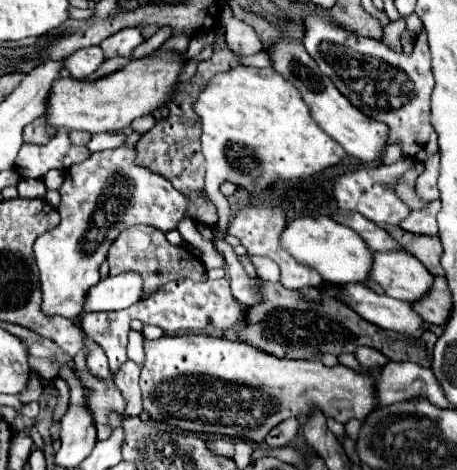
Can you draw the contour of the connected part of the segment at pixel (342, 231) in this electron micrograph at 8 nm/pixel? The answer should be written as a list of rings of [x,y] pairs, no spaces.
[[[302,216],[294,218],[286,224],[280,234],[280,246],[286,248],[300,264],[316,270],[322,280],[330,284],[346,284],[346,282],[364,282],[368,270],[372,266],[372,250],[352,232],[348,226],[334,222],[328,216]]]

